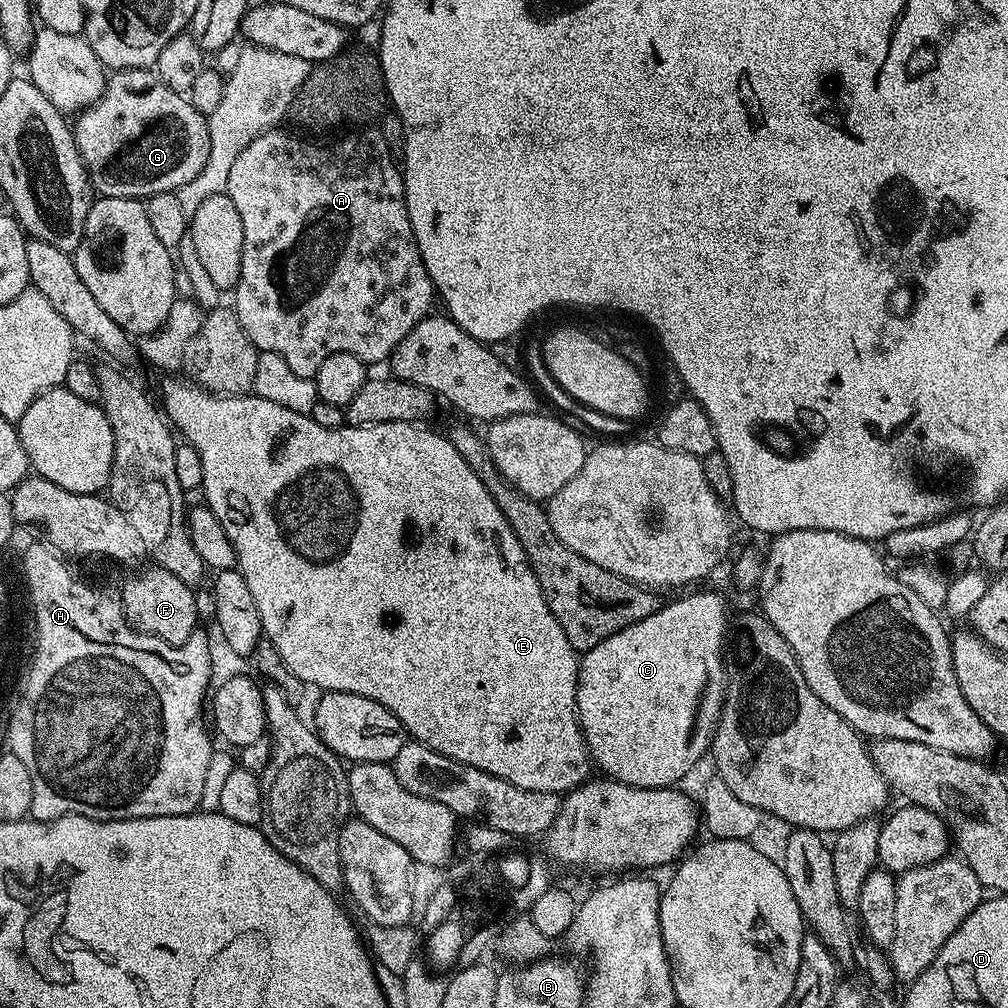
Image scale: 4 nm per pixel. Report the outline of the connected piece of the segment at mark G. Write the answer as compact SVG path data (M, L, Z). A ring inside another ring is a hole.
M146 68L113 71L107 77L104 93L75 120L72 137L88 171L93 193L100 196L147 198L156 192L176 192L198 176L209 157L210 134L205 113L198 111L187 95L170 90L155 71Z

